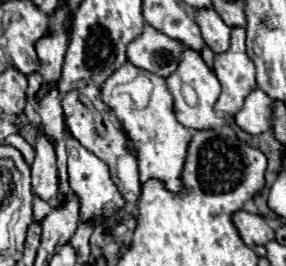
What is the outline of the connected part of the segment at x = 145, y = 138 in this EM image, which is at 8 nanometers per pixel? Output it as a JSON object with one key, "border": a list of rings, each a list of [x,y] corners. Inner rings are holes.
{"border":[[[125,63],[121,65],[101,87],[101,93],[103,93],[103,101],[115,111],[115,115],[119,117],[127,137],[133,141],[135,149],[137,149],[137,157],[139,157],[139,173],[141,173],[141,183],[145,183],[147,179],[151,177],[157,177],[161,181],[165,181],[165,187],[167,189],[181,189],[181,169],[183,169],[183,163],[185,163],[185,153],[187,153],[187,145],[191,141],[191,131],[187,127],[183,127],[177,119],[175,119],[175,111],[173,111],[173,97],[171,93],[167,91],[167,85],[165,85],[165,79],[163,77],[157,77],[145,69],[139,69],[135,67],[133,63]],[[135,75],[147,75],[151,81],[153,81],[153,93],[151,93],[151,99],[149,99],[149,105],[145,109],[135,109],[129,101],[123,101],[119,97],[113,97],[111,91],[115,85],[121,85],[121,83],[129,83],[131,79],[135,79]]]}

